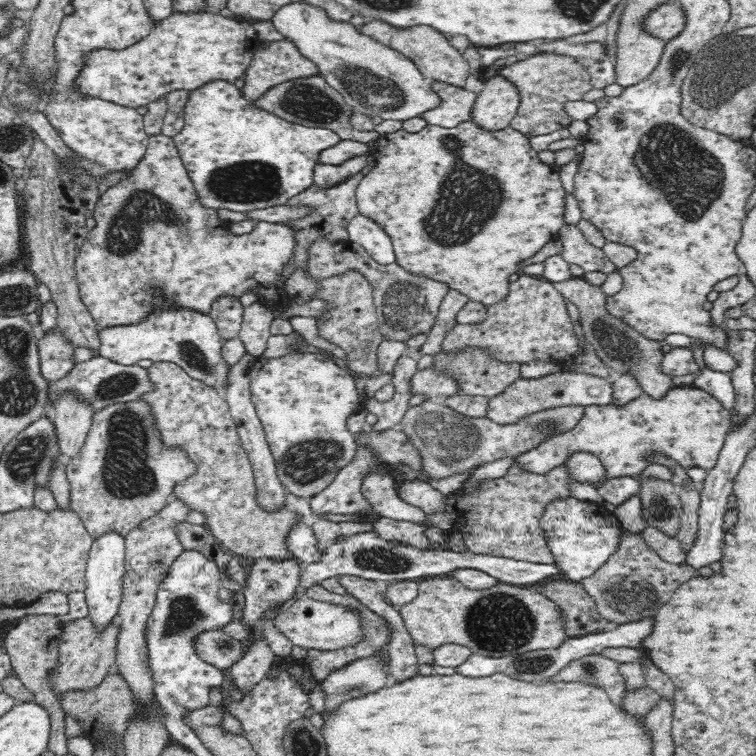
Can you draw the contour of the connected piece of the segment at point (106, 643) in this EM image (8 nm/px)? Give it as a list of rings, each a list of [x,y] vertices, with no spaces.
[[[89,618],[74,620],[63,627],[62,638],[57,644],[57,663],[49,676],[49,687],[56,698],[61,701],[62,696],[68,692],[92,690],[104,681],[114,669],[118,633],[117,621],[110,624],[104,632],[96,632]]]

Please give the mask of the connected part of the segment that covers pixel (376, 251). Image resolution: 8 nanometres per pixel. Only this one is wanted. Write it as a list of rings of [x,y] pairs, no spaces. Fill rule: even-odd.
[[[358,214],[345,224],[345,231],[348,239],[365,248],[378,264],[396,262],[391,238],[373,220]]]

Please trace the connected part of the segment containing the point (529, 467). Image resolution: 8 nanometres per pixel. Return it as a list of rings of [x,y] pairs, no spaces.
[[[690,380],[683,381],[670,387],[660,398],[643,393],[622,406],[611,404],[586,407],[584,417],[574,428],[517,456],[513,464],[532,474],[546,474],[561,466],[572,451],[591,452],[601,460],[604,478],[600,482],[572,479],[567,482],[567,489],[577,499],[599,501],[599,485],[611,478],[634,477],[644,473],[671,481],[674,469],[668,465],[652,463],[650,458],[656,456],[670,458],[684,468],[696,465],[707,470],[716,466],[725,436],[733,425],[732,420],[733,414],[724,408],[718,398],[690,383]]]

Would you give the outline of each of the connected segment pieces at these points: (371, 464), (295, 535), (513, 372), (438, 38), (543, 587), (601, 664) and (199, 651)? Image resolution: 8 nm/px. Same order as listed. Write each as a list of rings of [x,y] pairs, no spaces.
[[[359,444],[358,450],[356,451],[358,451],[358,454],[354,456],[352,464],[344,466],[344,468],[338,472],[336,478],[324,488],[324,490],[307,498],[312,514],[316,516],[324,516],[324,514],[374,514],[374,512],[371,512],[370,505],[361,495],[361,484],[364,478],[372,480],[373,474],[376,473],[378,469],[390,471],[390,475],[393,476],[393,472],[391,472],[393,465],[384,463],[383,460],[376,458],[361,444]]]
[[[302,518],[296,519],[295,523],[288,529],[285,542],[288,553],[304,565],[318,562],[322,556],[316,547],[317,538],[314,529],[306,524]]]
[[[469,349],[468,351],[460,352],[460,354],[443,354],[438,352],[434,355],[435,361],[432,365],[452,373],[458,383],[462,393],[470,395],[482,395],[486,398],[496,396],[501,393],[508,385],[519,379],[520,364],[504,364],[494,360],[487,352],[480,349]]]
[[[378,20],[362,25],[359,30],[365,35],[371,36],[374,40],[380,41],[382,44],[388,44],[394,50],[407,56],[427,79],[464,87],[464,79],[469,74],[468,64],[462,55],[453,46],[450,46],[450,43],[440,32],[436,32],[428,26],[418,26],[416,30],[396,28],[396,26],[388,23],[378,22]]]
[[[556,578],[546,580],[535,588],[555,604],[559,610],[559,621],[563,624],[562,630],[568,637],[610,631],[617,626],[600,616],[595,601],[581,583]]]
[[[600,653],[571,660],[554,676],[546,680],[548,682],[580,682],[597,686],[606,692],[618,708],[623,708],[622,700],[628,691],[624,677],[619,671],[619,662],[614,662]]]
[[[219,630],[200,631],[193,638],[195,653],[206,663],[217,669],[228,670],[246,650],[246,643],[236,640]]]

